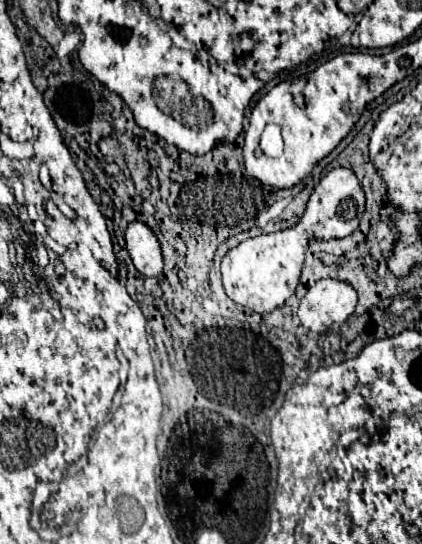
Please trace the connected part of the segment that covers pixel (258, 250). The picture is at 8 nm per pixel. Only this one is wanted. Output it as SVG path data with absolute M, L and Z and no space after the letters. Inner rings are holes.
M338 167L326 174L316 186L306 204L306 210L296 226L278 234L260 234L248 238L222 258L222 282L226 294L254 312L272 312L282 306L296 290L300 270L310 240L330 240L350 236L362 216L362 188L351 169Z

